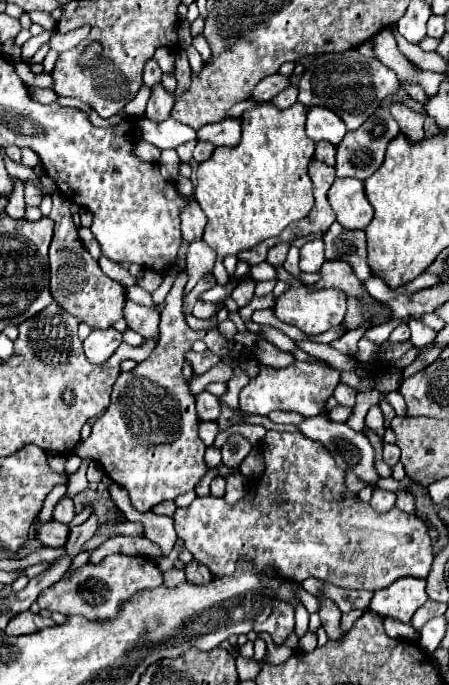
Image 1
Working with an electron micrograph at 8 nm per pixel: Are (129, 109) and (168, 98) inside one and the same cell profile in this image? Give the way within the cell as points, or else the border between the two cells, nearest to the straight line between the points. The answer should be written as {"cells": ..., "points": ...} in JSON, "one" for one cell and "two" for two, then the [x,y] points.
{"cells":"two","points":[[145,116],[146,105],[148,105],[150,95],[152,95],[151,88]]}

